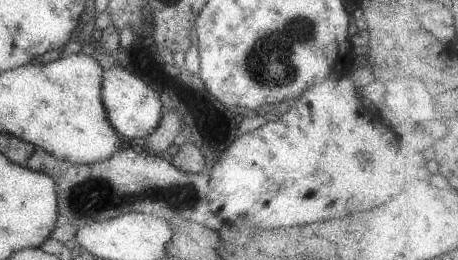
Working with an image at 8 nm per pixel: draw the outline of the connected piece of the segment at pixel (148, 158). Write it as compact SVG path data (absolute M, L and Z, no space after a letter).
M36 148L25 166L54 181L58 217L77 228L127 212L152 215L165 221L191 220L215 231L220 230L225 223L208 208L208 176L181 172L158 154L141 155L135 154L133 150L119 148L107 160L92 164L71 164Z

